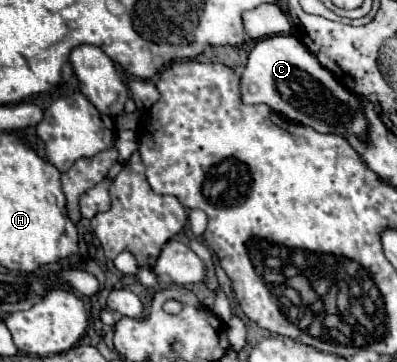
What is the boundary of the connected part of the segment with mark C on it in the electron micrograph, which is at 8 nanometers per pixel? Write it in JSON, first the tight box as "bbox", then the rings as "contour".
{"bbox":[242,35,368,139],"contour":[[[290,35],[260,39],[250,51],[248,65],[242,75],[242,101],[250,105],[266,103],[286,119],[314,127],[320,133],[352,133],[358,139],[366,137],[368,121],[360,99],[344,89],[334,75],[326,71],[296,37]]]}

